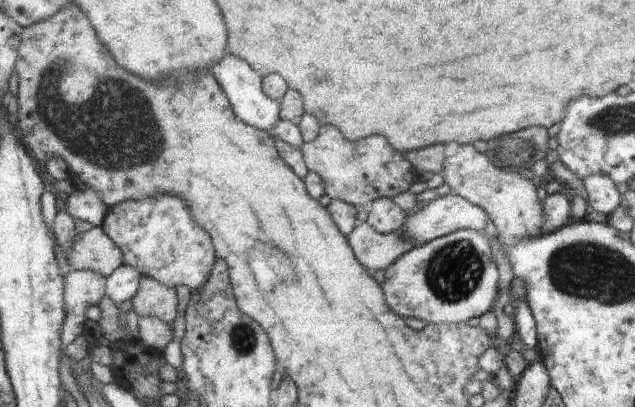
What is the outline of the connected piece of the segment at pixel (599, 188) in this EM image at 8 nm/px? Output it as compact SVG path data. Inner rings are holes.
M595 173L583 177L581 182L587 193L587 203L592 211L609 215L611 211L617 209L619 205L619 192L615 188L615 184L605 174Z

